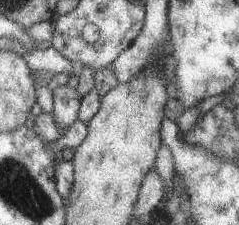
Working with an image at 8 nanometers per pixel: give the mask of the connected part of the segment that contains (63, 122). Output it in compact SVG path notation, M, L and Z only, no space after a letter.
M64 85L53 87L51 97L53 111L50 115L54 124L58 125L57 130L62 134L77 119L80 96L74 88Z

